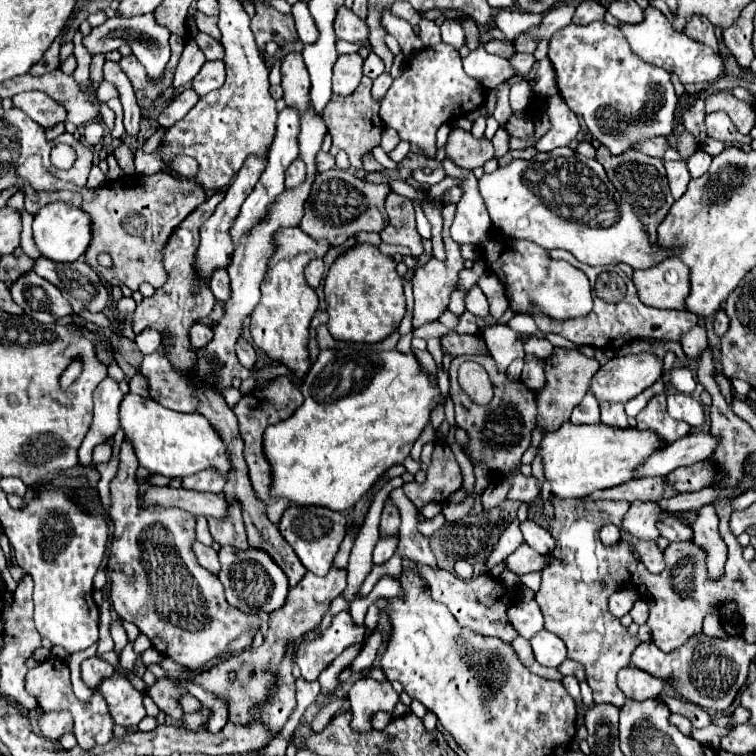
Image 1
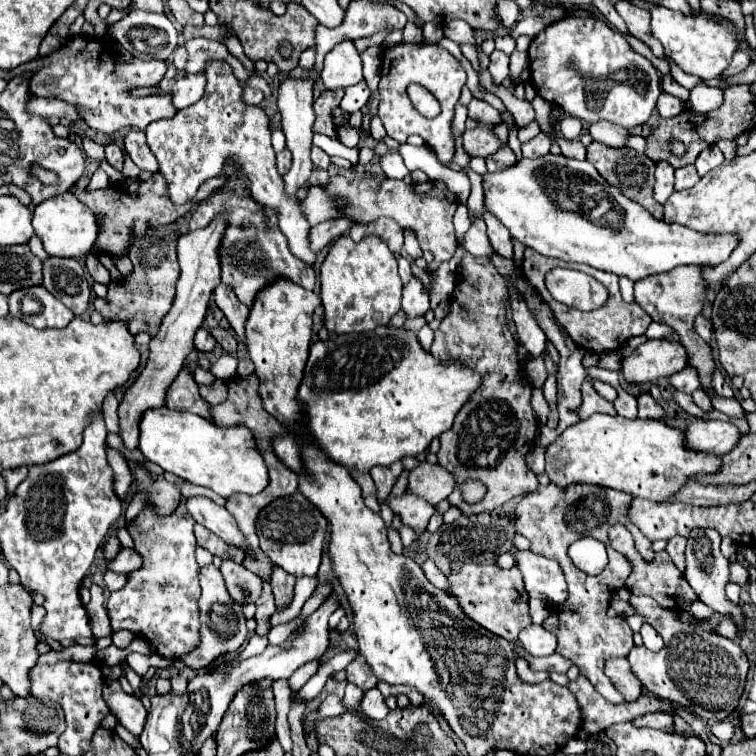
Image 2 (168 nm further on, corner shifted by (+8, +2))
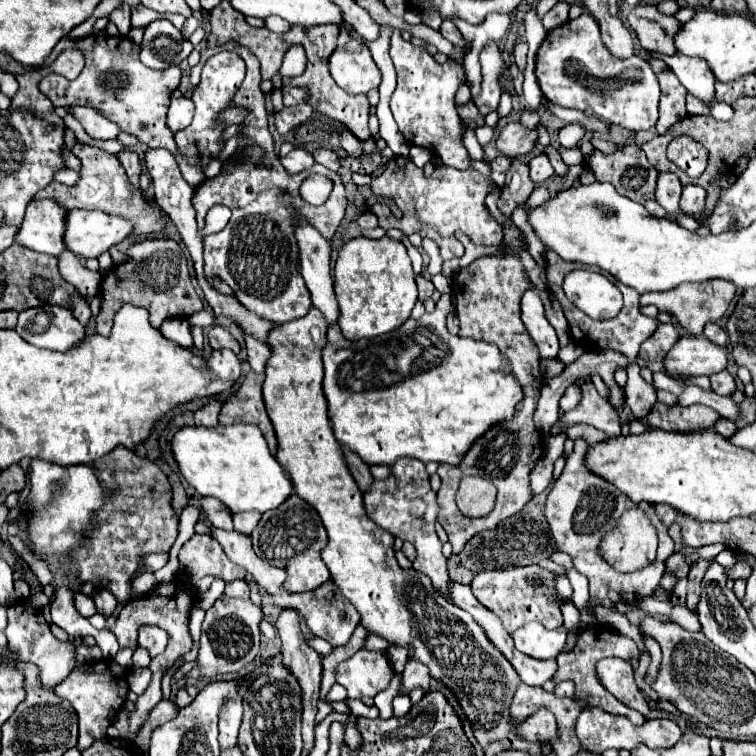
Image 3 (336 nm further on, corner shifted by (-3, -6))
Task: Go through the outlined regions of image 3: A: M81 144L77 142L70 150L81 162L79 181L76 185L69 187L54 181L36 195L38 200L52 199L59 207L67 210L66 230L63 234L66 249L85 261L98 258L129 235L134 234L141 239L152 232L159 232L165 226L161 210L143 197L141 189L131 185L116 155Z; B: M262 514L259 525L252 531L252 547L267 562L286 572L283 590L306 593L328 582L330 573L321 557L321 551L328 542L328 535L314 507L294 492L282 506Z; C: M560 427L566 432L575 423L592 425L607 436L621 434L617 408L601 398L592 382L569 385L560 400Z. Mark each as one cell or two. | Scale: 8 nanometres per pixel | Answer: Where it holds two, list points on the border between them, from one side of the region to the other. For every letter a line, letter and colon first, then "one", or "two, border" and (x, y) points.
A: two, border (67, 210), (82, 207), (103, 210), (109, 214), (120, 216), (132, 225), (132, 233)
B: one
C: two, border (580, 383), (581, 397), (579, 402), (571, 410), (561, 412)

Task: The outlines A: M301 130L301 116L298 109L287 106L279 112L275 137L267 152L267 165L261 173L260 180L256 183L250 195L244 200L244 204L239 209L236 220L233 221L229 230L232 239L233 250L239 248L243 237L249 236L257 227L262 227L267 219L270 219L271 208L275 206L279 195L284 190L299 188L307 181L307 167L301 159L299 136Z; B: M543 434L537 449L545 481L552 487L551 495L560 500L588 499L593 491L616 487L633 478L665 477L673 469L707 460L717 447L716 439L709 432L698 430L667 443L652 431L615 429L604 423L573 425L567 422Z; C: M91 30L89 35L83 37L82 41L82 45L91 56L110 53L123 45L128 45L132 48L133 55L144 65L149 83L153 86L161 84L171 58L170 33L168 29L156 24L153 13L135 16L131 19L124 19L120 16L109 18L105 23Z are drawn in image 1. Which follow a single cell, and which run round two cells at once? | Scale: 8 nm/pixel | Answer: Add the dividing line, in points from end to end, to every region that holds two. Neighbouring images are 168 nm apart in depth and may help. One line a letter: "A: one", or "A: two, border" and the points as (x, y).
A: two, border (300, 159), (296, 158), (285, 169), (284, 185), (286, 187)
B: two, border (665, 443), (656, 448), (635, 467), (635, 477)
C: one

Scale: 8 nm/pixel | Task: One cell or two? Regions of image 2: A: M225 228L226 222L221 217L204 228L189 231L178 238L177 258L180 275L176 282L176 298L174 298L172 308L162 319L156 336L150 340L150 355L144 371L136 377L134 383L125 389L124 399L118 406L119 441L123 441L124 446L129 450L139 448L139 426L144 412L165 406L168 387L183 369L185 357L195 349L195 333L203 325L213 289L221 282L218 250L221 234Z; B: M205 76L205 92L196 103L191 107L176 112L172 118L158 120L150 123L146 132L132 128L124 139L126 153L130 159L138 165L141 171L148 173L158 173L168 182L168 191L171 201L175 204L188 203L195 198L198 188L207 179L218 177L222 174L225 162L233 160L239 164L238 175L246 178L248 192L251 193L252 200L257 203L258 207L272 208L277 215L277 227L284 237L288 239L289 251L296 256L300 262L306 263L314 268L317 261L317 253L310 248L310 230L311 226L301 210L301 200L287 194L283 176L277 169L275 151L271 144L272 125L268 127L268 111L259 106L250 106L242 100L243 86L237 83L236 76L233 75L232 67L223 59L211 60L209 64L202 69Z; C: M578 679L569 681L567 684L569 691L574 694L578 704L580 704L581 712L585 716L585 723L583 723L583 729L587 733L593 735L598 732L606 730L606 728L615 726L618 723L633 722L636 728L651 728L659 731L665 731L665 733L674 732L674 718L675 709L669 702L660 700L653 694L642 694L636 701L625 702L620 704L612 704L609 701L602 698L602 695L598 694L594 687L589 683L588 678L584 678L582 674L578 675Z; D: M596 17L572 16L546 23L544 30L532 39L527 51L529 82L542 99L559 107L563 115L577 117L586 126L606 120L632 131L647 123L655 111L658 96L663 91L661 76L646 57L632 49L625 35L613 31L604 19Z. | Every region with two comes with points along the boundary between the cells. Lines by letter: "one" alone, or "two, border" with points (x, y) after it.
A: one
B: two, border (145, 132), (146, 142), (157, 160), (159, 171)
C: two, border (673, 715), (664, 710), (656, 710), (637, 716), (632, 721)
D: one

